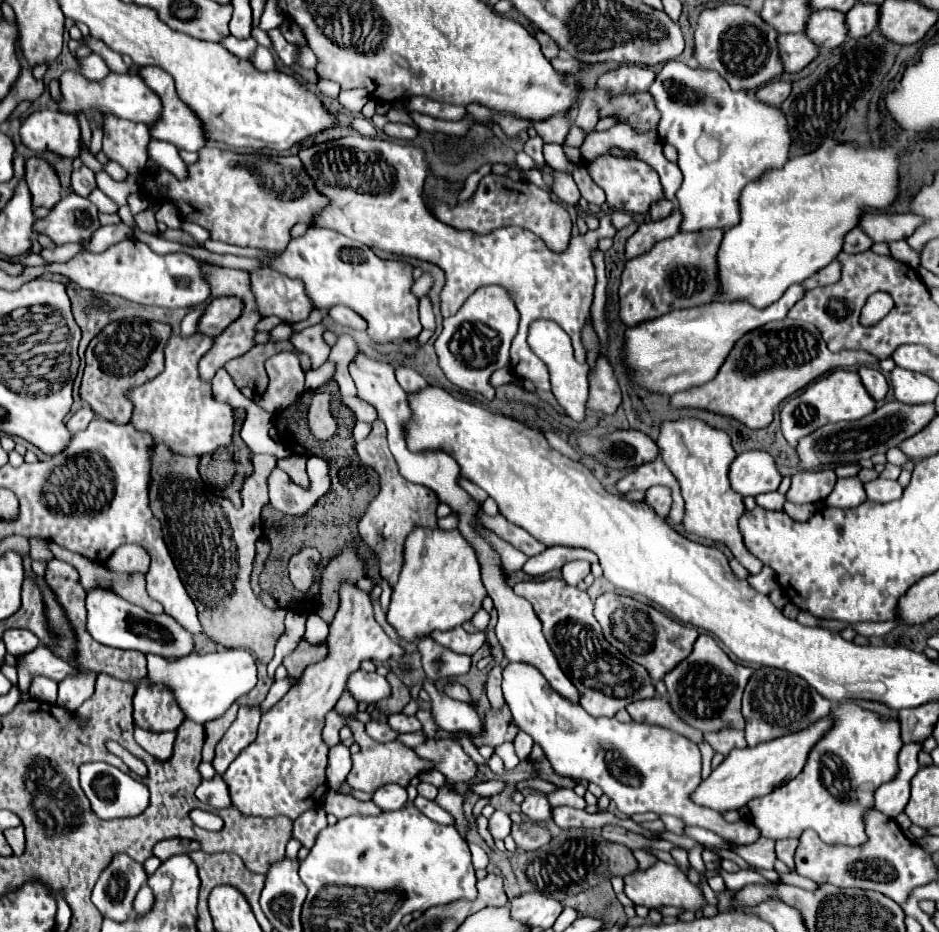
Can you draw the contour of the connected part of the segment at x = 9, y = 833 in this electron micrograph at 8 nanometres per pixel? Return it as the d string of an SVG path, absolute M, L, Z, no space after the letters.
M21 825L13 827L13 829L7 829L7 831L4 831L4 836L15 855L23 853L23 849L25 849L25 829Z

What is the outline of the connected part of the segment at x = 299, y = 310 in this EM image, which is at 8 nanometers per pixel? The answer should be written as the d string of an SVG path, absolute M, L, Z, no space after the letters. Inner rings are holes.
M269 267L249 271L249 279L261 317L275 315L285 323L309 319L313 305L301 279L291 279Z

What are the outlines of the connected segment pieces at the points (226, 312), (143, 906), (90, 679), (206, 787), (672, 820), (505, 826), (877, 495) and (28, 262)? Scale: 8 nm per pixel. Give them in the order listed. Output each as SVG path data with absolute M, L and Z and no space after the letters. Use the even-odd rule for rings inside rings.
M219 297L213 299L207 307L205 313L201 315L197 323L197 333L207 335L207 337L217 337L235 317L239 317L243 305L237 297Z
M143 885L143 887L139 889L133 905L135 905L135 913L137 913L137 915L143 915L143 913L147 913L147 911L151 909L151 905L153 905L153 893L151 893L149 885Z
M79 669L79 673L71 673L58 683L57 705L65 709L77 709L83 705L91 693L95 691L95 673Z
M215 775L213 779L203 779L195 791L197 799L201 803L207 803L211 805L213 809L221 809L221 807L229 807L231 805L231 799L229 799L229 793L227 793L227 785L225 781L221 779L221 775Z
M661 815L661 819L663 819L667 831L677 833L677 835L685 835L685 823L683 821L679 821L677 817L671 817L671 815Z
M495 811L489 817L489 831L491 831L493 839L505 839L509 835L509 829L511 829L511 819L507 813Z
M877 477L869 483L865 483L863 487L865 487L865 493L867 493L867 499L877 501L877 503L895 501L903 493L903 487L899 485L899 481L889 481L889 479L883 479L883 477Z
M28 253L22 255L21 257L14 259L8 259L11 263L23 264L26 267L35 267L35 266L45 266L47 263L39 254Z

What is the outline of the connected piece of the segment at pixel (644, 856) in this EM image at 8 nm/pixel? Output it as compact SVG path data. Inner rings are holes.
M641 849L633 851L633 855L635 855L637 863L639 863L637 871L645 871L645 869L649 869L649 867L651 867L651 865L655 865L655 861L657 861L657 859L655 859L651 853L647 853L647 851L641 851Z

